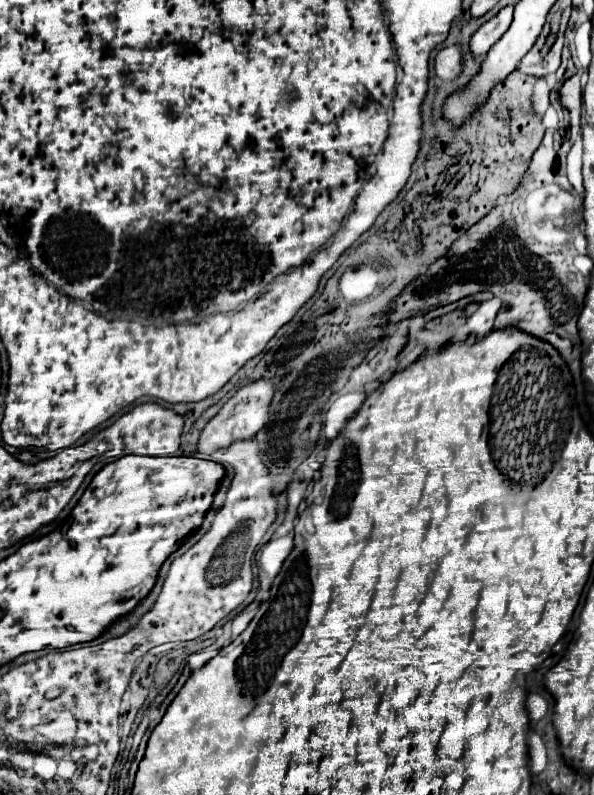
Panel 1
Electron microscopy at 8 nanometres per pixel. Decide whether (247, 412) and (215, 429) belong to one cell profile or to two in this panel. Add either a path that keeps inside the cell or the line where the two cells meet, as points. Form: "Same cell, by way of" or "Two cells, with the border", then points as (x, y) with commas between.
Same cell, by way of (231, 422)

